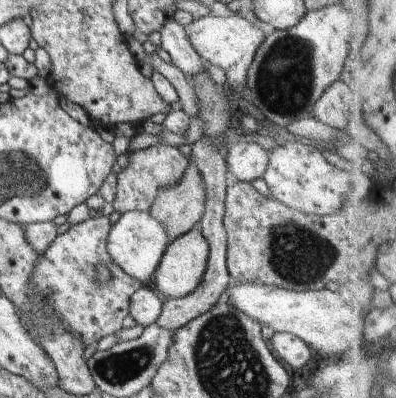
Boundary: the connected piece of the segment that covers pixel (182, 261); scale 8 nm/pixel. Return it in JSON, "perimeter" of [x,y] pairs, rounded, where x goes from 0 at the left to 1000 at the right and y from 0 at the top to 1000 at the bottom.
{"perimeter":[[[503,568],[432,608],[407,646],[407,658],[391,683],[391,721],[409,741],[409,751],[417,746],[422,751],[452,751],[487,736],[508,714],[525,648],[528,616]]]}

